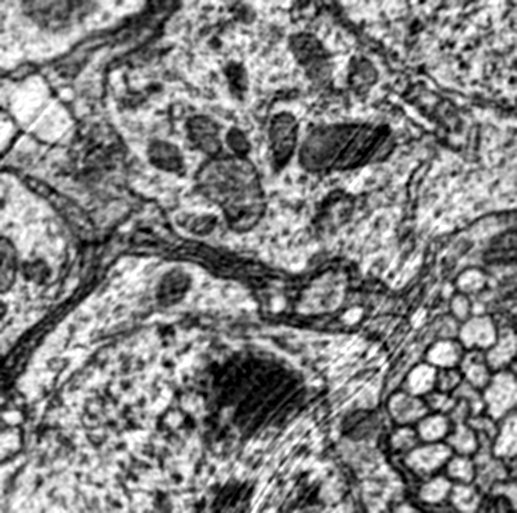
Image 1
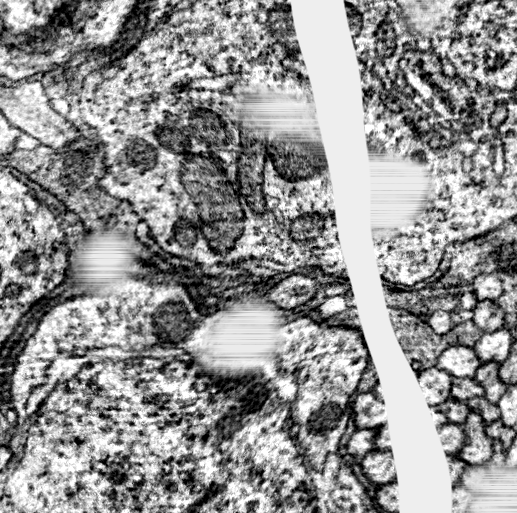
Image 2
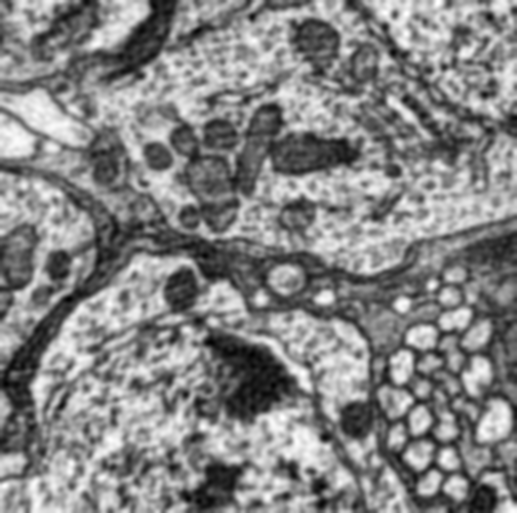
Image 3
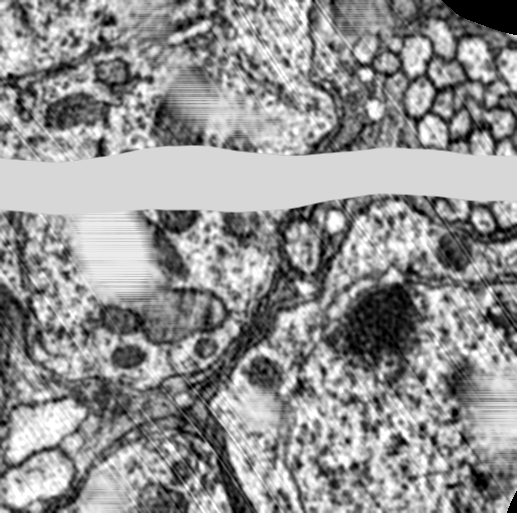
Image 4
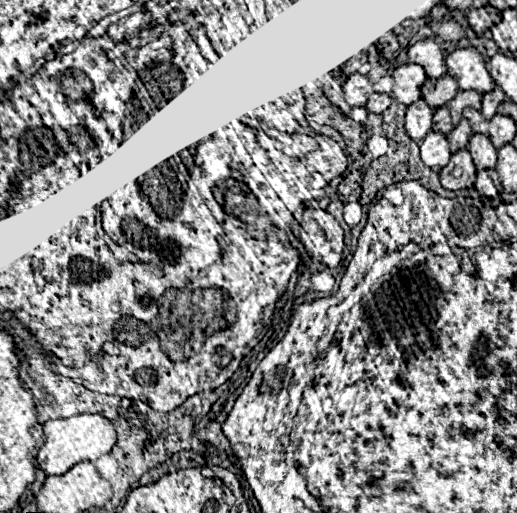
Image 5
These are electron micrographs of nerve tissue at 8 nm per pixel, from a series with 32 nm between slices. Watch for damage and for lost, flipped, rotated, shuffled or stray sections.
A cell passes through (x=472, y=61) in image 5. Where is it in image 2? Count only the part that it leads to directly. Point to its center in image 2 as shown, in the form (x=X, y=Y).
(x=516, y=405)

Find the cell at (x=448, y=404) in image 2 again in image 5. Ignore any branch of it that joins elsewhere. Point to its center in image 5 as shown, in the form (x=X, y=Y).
(x=461, y=134)

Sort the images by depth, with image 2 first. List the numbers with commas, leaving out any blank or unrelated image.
2, 3, 4, 1, 5

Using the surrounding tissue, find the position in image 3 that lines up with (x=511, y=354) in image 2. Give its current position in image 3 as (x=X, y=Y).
(x=469, y=328)

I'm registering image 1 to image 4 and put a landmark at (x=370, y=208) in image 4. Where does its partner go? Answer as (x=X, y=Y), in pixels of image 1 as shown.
(x=371, y=342)

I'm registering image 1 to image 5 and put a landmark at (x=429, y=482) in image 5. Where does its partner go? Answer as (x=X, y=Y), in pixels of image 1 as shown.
(x=108, y=462)

